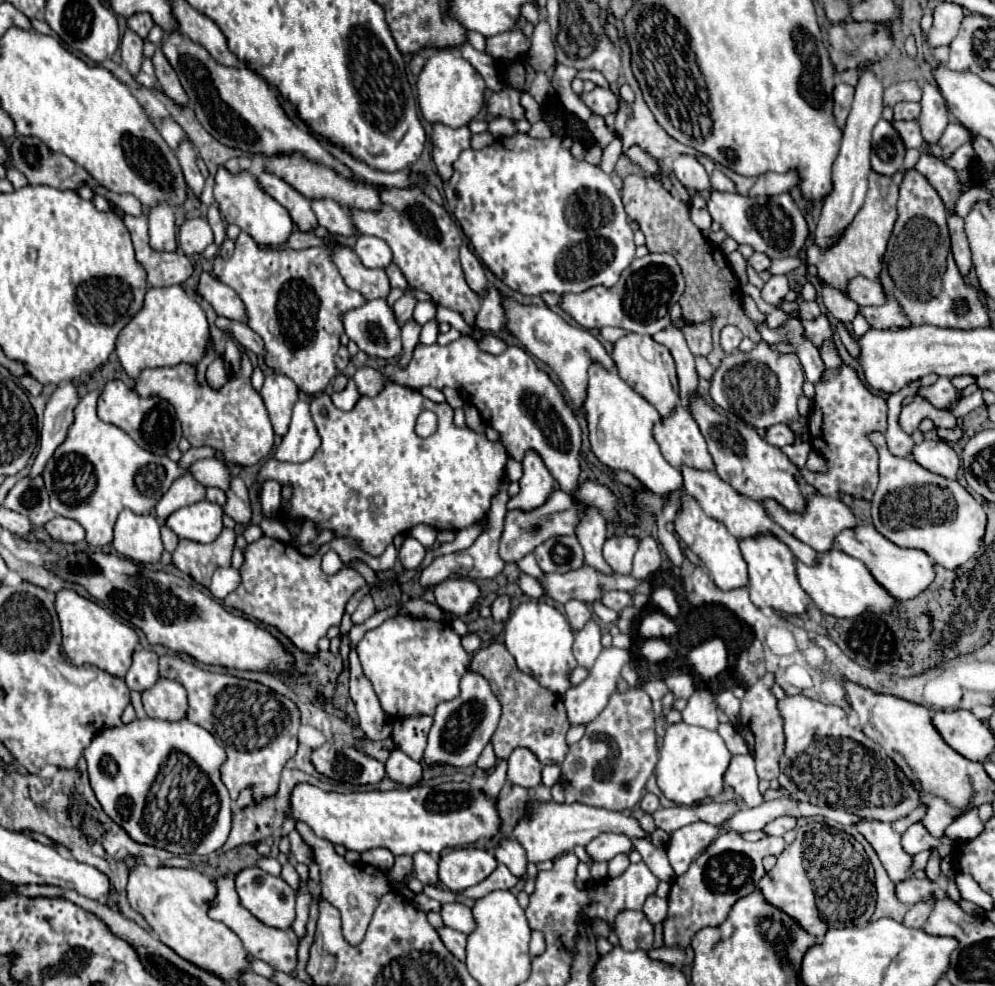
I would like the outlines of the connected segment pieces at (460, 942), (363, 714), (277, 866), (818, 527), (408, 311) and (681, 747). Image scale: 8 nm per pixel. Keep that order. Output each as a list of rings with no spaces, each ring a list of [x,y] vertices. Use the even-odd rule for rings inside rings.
[[[443,925],[441,929],[437,929],[441,941],[445,943],[445,947],[461,961],[465,961],[465,945],[467,945],[467,935],[465,933],[457,933],[455,929],[449,929],[447,925]]]
[[[361,623],[361,625],[353,625],[353,629],[349,631],[349,645],[351,645],[349,691],[351,691],[351,699],[355,701],[357,715],[359,715],[359,727],[363,729],[363,733],[369,739],[385,739],[391,735],[391,717],[381,709],[381,703],[377,701],[377,695],[373,693],[371,681],[363,677],[363,669],[361,669],[361,663],[355,651],[357,643],[361,641],[367,629],[369,627]]]
[[[261,857],[257,867],[263,869],[265,873],[269,873],[269,875],[275,875],[275,877],[281,875],[281,863],[277,859],[273,859],[273,857]]]
[[[811,495],[807,497],[807,509],[805,513],[791,513],[785,511],[781,505],[777,505],[775,501],[765,501],[763,503],[765,511],[769,513],[769,517],[781,525],[787,533],[791,533],[793,537],[797,537],[799,541],[807,543],[809,547],[813,547],[817,553],[827,553],[833,547],[833,537],[837,537],[837,533],[841,533],[841,529],[853,529],[853,525],[857,525],[857,517],[853,515],[853,511],[835,497],[825,497],[825,495]]]
[[[407,289],[407,293],[403,293],[403,297],[393,305],[393,315],[395,315],[399,327],[403,327],[405,323],[413,321],[415,303],[417,303],[417,299],[415,299],[415,297],[409,293],[409,289]]]
[[[675,723],[667,727],[663,737],[663,747],[659,749],[659,761],[655,767],[657,785],[663,795],[679,805],[695,805],[707,797],[717,797],[723,793],[723,775],[729,767],[731,753],[717,731]]]

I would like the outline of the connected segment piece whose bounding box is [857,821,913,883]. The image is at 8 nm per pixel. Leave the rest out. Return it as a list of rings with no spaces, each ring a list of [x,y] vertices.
[[[859,821],[857,831],[877,851],[877,855],[893,883],[909,879],[909,867],[913,865],[913,857],[909,853],[905,853],[905,849],[901,849],[901,835],[891,827],[891,823]]]

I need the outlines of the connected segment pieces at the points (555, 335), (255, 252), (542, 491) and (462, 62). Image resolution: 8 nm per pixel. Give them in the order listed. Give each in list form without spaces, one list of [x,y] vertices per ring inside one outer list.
[[[505,297],[503,299],[505,313],[507,313],[507,329],[517,335],[517,339],[523,343],[523,347],[535,355],[539,361],[547,363],[551,371],[559,377],[563,389],[567,391],[571,403],[575,407],[583,409],[585,403],[585,389],[587,389],[587,369],[591,363],[599,363],[611,373],[615,373],[615,361],[611,353],[603,347],[603,343],[593,337],[587,329],[583,327],[573,327],[567,321],[563,321],[557,313],[553,313],[549,307],[539,307],[539,305],[519,305],[517,301]]]
[[[239,233],[235,253],[229,259],[217,255],[213,271],[219,281],[233,287],[241,297],[247,325],[265,341],[267,365],[293,379],[301,391],[309,395],[323,393],[337,375],[333,357],[339,347],[339,335],[343,333],[339,315],[365,303],[361,293],[345,285],[327,247],[261,249],[253,237]]]
[[[529,449],[523,457],[523,477],[519,481],[521,491],[519,495],[511,497],[507,503],[507,509],[521,509],[531,511],[539,505],[543,505],[553,491],[555,479],[541,461],[541,455],[533,449]]]
[[[439,49],[431,55],[417,77],[417,99],[421,115],[429,123],[443,123],[449,127],[467,125],[477,117],[485,103],[485,83],[473,65],[459,55],[457,49]]]

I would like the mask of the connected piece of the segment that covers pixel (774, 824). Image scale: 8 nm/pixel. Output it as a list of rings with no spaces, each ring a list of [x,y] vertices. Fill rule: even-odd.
[[[777,817],[777,819],[773,819],[769,825],[765,825],[763,833],[765,833],[765,835],[783,835],[785,831],[793,829],[795,823],[797,823],[795,817]]]

